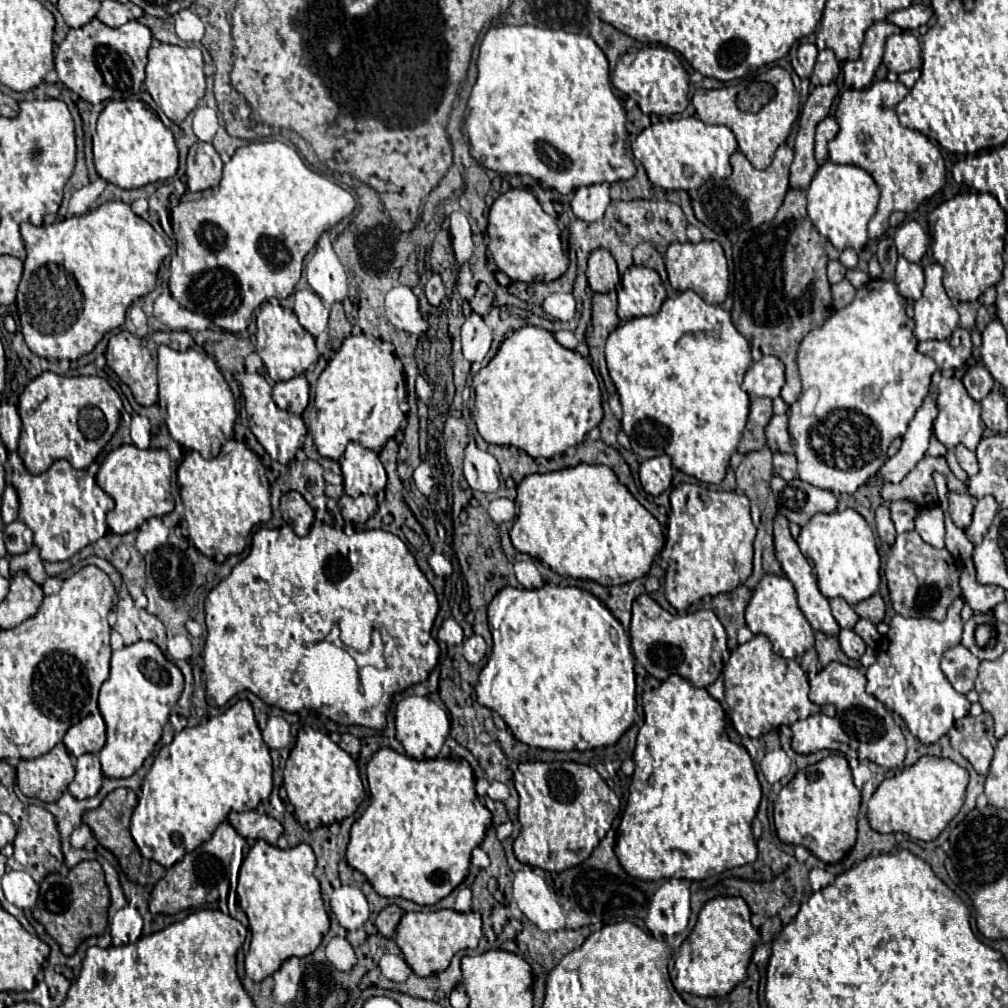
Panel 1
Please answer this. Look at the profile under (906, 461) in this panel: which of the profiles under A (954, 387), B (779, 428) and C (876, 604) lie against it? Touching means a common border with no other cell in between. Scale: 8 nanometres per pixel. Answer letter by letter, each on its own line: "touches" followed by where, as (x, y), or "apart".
A: touches (937, 408)
B: apart
C: apart

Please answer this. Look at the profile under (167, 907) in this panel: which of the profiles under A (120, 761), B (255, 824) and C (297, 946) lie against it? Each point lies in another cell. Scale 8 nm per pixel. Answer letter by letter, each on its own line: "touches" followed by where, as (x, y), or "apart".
A: apart
B: touches (231, 825)
C: touches (242, 859)

